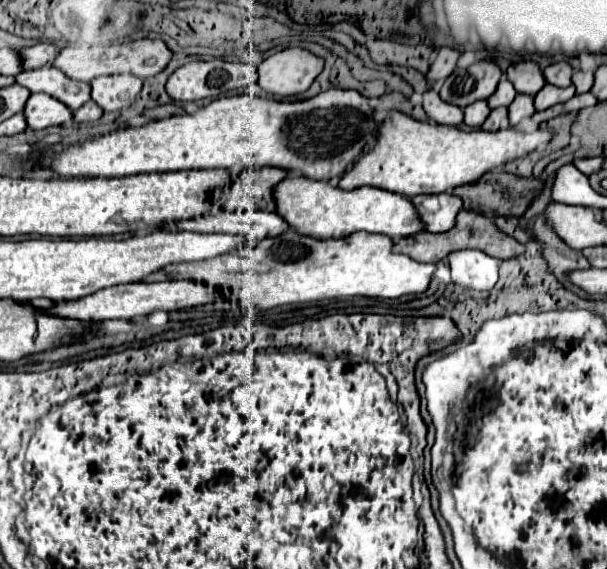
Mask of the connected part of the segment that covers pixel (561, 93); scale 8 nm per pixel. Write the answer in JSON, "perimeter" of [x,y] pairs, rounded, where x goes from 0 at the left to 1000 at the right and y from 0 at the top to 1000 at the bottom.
{"perimeter":[[[898,148],[895,158],[885,162],[885,169],[881,169],[881,190],[885,193],[901,193],[901,190],[908,190],[914,183],[934,179],[944,169],[947,169],[947,151],[921,155],[921,151],[911,151],[911,148]]]}

